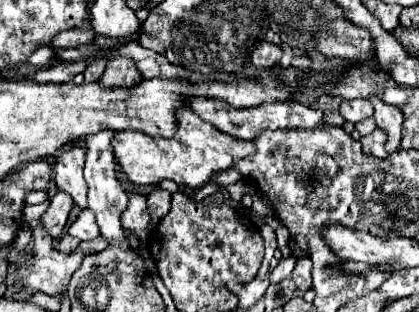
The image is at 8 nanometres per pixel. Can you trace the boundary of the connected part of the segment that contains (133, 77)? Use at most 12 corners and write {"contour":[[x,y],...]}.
{"contour":[[128,57],[108,59],[100,85],[130,87],[140,71]]}

